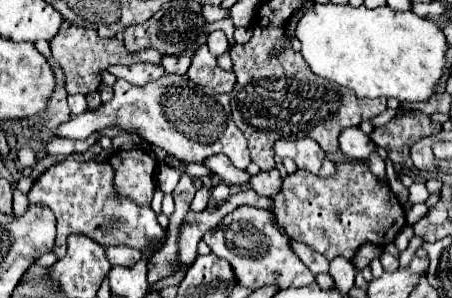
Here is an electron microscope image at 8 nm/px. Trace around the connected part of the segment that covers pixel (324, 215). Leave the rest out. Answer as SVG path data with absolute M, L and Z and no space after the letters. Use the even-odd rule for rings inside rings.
M363 162L339 164L339 176L333 176L331 180L311 176L307 170L297 170L283 180L283 188L273 200L273 214L287 236L311 246L327 260L333 260L335 256L353 260L357 248L365 242L387 246L405 226L405 212L399 200Z

